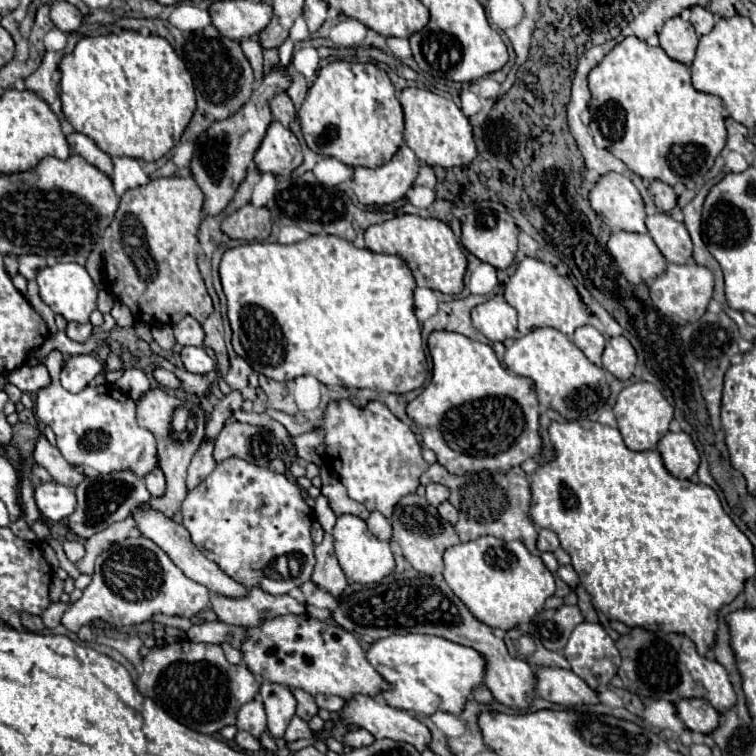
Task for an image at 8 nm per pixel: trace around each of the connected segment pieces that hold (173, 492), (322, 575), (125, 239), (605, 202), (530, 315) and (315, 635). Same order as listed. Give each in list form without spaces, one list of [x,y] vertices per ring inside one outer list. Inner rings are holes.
[[[151,388],[147,390],[141,398],[135,400],[137,404],[137,420],[139,426],[153,432],[153,436],[157,438],[157,450],[159,450],[159,466],[167,478],[167,492],[161,498],[151,498],[151,508],[165,512],[165,516],[173,516],[185,496],[187,496],[187,488],[185,488],[185,476],[187,476],[187,468],[189,462],[193,458],[193,454],[197,452],[201,440],[203,440],[203,428],[205,428],[205,416],[203,410],[197,402],[191,402],[187,398],[179,398],[177,394],[171,394],[163,388]]]
[[[325,534],[323,542],[319,546],[315,546],[315,558],[317,558],[317,564],[315,564],[315,572],[313,572],[311,580],[319,588],[327,590],[331,596],[339,596],[347,586],[347,578],[335,558],[331,534]]]
[[[171,176],[153,178],[141,188],[127,190],[121,198],[121,206],[109,226],[109,236],[103,240],[103,260],[105,260],[105,286],[111,294],[125,304],[133,318],[145,324],[177,324],[183,316],[193,316],[197,322],[205,322],[213,312],[211,296],[203,284],[197,268],[197,230],[201,224],[203,192],[193,180],[193,176]]]
[[[617,172],[603,174],[589,192],[589,202],[611,230],[647,232],[643,198],[629,178]]]
[[[523,258],[515,270],[515,274],[505,284],[505,300],[519,314],[519,334],[527,334],[533,328],[551,326],[567,336],[587,324],[587,312],[583,302],[575,290],[569,276],[559,276],[551,264],[545,264],[535,258]]]
[[[309,614],[275,616],[275,618],[261,620],[257,626],[247,628],[247,638],[241,644],[241,654],[247,668],[253,674],[261,676],[263,680],[285,684],[289,688],[301,688],[313,696],[323,692],[323,694],[335,694],[347,700],[351,694],[377,696],[381,690],[389,688],[389,684],[379,676],[379,672],[365,660],[365,650],[361,648],[361,644],[351,632],[345,632],[341,626],[335,626],[333,620],[321,622]]]

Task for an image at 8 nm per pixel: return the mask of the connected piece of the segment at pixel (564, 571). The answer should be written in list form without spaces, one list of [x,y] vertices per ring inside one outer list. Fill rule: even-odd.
[[[561,566],[559,572],[557,572],[557,576],[559,576],[565,584],[569,584],[571,590],[575,590],[575,588],[579,586],[579,578],[577,578],[577,574],[575,574],[575,570],[573,570],[571,566]]]

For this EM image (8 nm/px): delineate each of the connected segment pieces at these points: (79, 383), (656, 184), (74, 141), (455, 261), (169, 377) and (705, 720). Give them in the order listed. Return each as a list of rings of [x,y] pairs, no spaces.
[[[91,354],[71,356],[61,370],[61,386],[73,394],[81,392],[101,370],[103,364]]]
[[[653,180],[649,184],[649,194],[651,194],[655,206],[663,212],[671,212],[677,206],[677,196],[675,196],[673,188],[661,180]]]
[[[73,132],[73,134],[67,136],[67,142],[69,142],[69,148],[71,148],[73,154],[83,156],[89,164],[97,166],[97,168],[99,168],[101,172],[105,172],[107,176],[113,174],[111,158],[109,158],[103,150],[99,150],[91,138],[87,138],[87,136],[81,134],[81,132]]]
[[[403,214],[383,224],[369,226],[365,230],[365,248],[379,254],[401,256],[411,268],[417,286],[439,290],[443,294],[459,294],[463,290],[463,276],[467,270],[467,258],[463,246],[455,240],[451,228],[437,218]]]
[[[157,368],[157,370],[153,370],[153,374],[155,374],[155,380],[157,380],[163,388],[167,388],[167,390],[183,390],[181,380],[179,380],[173,372],[169,372],[169,370],[165,370],[165,368]]]
[[[691,698],[691,700],[681,700],[677,706],[677,714],[683,718],[687,728],[691,732],[699,734],[711,734],[719,726],[719,712],[701,698]]]

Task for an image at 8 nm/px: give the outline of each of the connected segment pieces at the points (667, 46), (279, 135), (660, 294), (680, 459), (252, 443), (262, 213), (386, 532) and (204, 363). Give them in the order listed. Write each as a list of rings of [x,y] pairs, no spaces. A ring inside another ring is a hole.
[[[681,16],[669,18],[659,32],[659,46],[667,52],[667,56],[687,66],[693,62],[697,42],[699,38],[691,22],[685,22]]]
[[[273,120],[267,128],[265,138],[261,140],[261,146],[255,152],[255,166],[259,168],[259,172],[289,176],[297,168],[297,158],[301,158],[301,146],[297,136],[281,122]]]
[[[669,264],[667,270],[651,282],[649,296],[651,296],[653,304],[673,322],[677,322],[677,324],[695,322],[705,314],[707,304],[713,296],[713,272],[699,264],[681,264],[681,266]]]
[[[667,432],[659,444],[657,444],[663,464],[667,472],[675,478],[687,480],[691,478],[699,468],[699,454],[689,434],[685,432]]]
[[[243,422],[225,424],[215,440],[213,458],[215,462],[221,462],[231,456],[255,466],[267,466],[273,458],[277,458],[277,440],[263,426],[251,426]]]
[[[245,204],[221,222],[221,230],[237,240],[267,240],[271,234],[271,212],[265,206],[257,208],[253,204]]]
[[[371,512],[367,526],[375,538],[385,540],[385,542],[391,540],[391,522],[385,516],[381,516],[381,512]]]
[[[185,346],[181,350],[181,360],[183,360],[185,368],[195,374],[207,374],[215,368],[215,362],[207,356],[207,352],[197,346]]]

